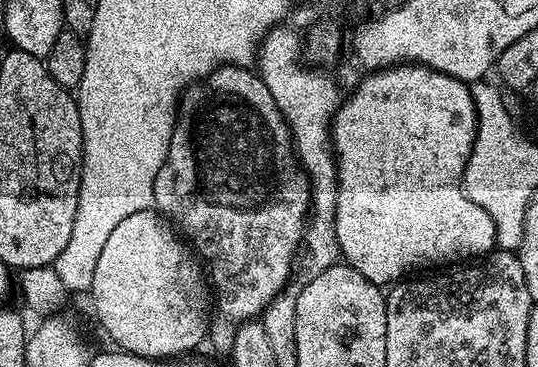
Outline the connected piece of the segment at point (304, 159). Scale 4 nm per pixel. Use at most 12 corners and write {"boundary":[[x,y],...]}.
{"boundary":[[277,24],[258,73],[288,122],[314,197],[298,270],[341,261],[332,120],[342,93]]}

